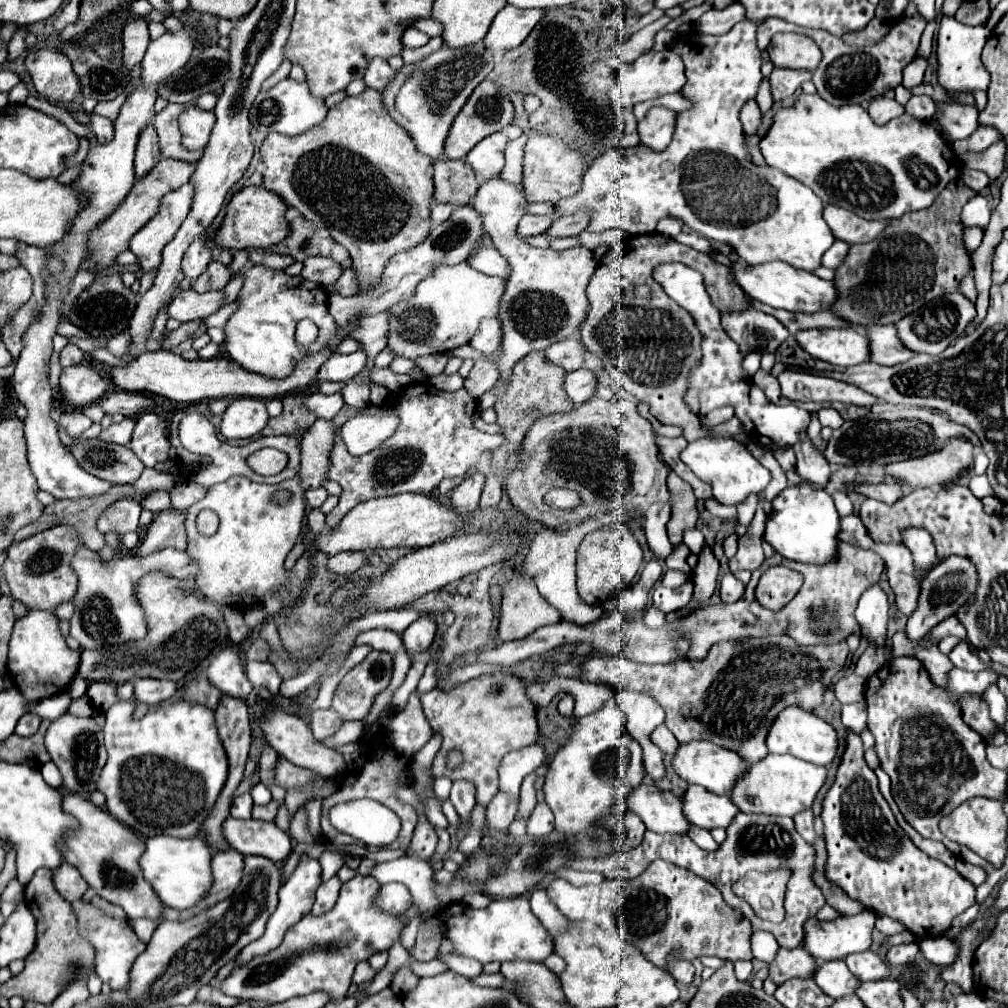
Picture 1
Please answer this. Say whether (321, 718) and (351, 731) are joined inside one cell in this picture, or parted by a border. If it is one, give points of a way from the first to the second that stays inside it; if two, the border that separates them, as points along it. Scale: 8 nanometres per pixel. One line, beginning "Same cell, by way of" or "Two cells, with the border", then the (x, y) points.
Two cells, with the border (321, 742), (323, 740), (326, 740), (327, 738), (333, 737), (342, 728), (342, 725), (345, 722)

